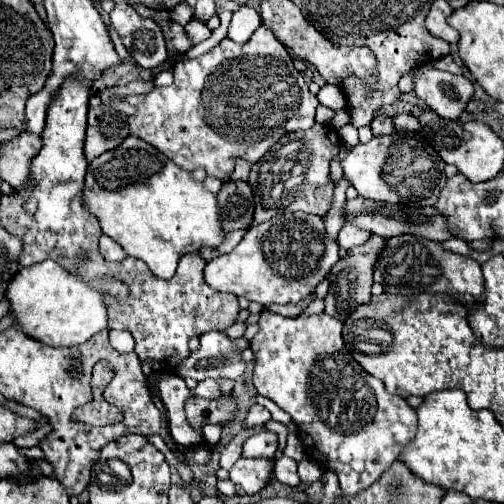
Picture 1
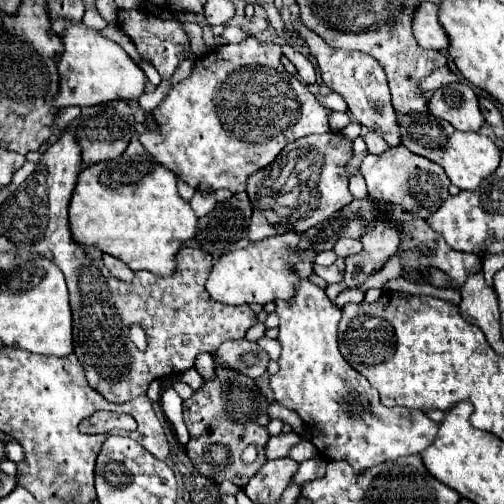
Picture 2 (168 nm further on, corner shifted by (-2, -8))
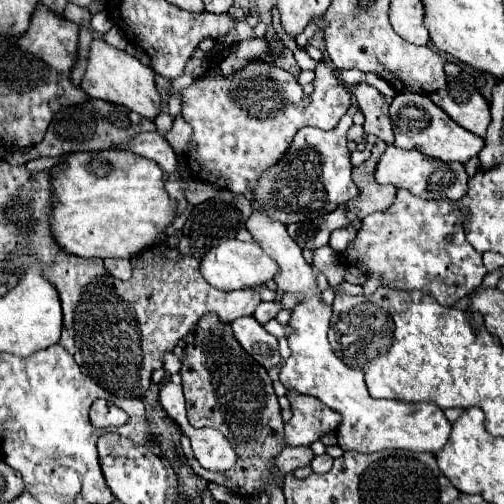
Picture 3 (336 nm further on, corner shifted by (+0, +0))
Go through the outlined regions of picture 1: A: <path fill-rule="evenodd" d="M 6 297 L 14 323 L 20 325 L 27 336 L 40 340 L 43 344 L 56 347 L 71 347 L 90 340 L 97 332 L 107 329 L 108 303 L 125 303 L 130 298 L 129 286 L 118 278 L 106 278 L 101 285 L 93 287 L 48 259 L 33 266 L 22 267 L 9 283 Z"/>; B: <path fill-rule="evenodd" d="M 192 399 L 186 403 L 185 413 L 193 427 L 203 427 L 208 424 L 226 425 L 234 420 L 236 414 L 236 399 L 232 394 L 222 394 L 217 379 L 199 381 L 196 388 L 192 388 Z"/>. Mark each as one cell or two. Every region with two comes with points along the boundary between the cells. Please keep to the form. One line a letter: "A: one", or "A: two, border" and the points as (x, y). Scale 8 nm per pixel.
A: one
B: two, border (223, 394), (220, 398), (193, 396)

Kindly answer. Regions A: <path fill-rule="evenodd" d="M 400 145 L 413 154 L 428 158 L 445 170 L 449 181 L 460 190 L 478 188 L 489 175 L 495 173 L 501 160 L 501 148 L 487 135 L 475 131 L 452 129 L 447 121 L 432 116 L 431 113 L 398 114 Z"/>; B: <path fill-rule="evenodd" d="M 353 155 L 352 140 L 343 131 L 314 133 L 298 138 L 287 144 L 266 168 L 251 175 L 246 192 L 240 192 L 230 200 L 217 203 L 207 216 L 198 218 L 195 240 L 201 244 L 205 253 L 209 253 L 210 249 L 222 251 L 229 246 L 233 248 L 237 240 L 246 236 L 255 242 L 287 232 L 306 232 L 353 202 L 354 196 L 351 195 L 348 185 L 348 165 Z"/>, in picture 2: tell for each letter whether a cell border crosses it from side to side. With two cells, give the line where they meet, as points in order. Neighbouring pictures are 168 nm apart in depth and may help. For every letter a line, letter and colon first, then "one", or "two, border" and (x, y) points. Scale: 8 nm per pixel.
A: one
B: two, border (246, 192), (251, 207), (248, 236)

